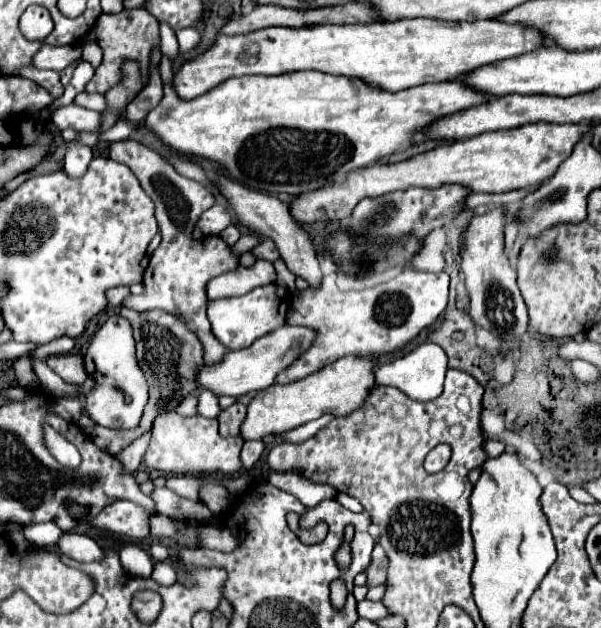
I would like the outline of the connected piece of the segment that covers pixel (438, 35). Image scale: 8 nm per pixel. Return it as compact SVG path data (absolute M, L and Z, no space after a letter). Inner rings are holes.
M415 18L349 26L275 26L239 36L217 34L213 46L209 46L197 58L183 62L181 68L173 74L173 90L177 90L179 98L193 100L233 76L269 76L297 70L315 70L333 76L365 78L373 88L397 92L427 82L445 82L479 66L513 58L541 46L543 42L537 30L527 30L523 26L497 20L443 22L431 18Z

